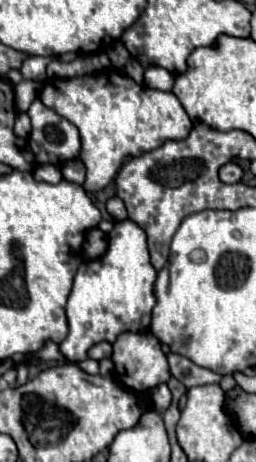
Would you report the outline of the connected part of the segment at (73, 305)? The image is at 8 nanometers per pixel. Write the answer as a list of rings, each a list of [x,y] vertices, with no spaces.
[[[132,220],[116,222],[114,230],[108,234],[108,250],[98,260],[86,260],[76,276],[66,302],[68,316],[68,336],[60,344],[60,352],[74,362],[86,360],[90,346],[98,342],[110,342],[122,332],[144,334],[150,328],[150,314],[156,302],[154,296],[156,270],[150,264],[146,234]]]

